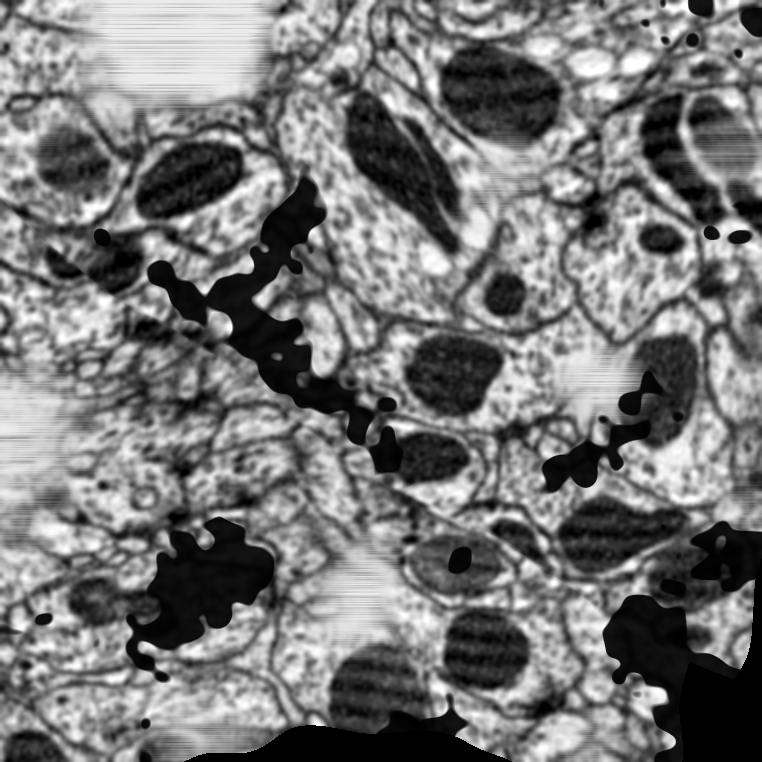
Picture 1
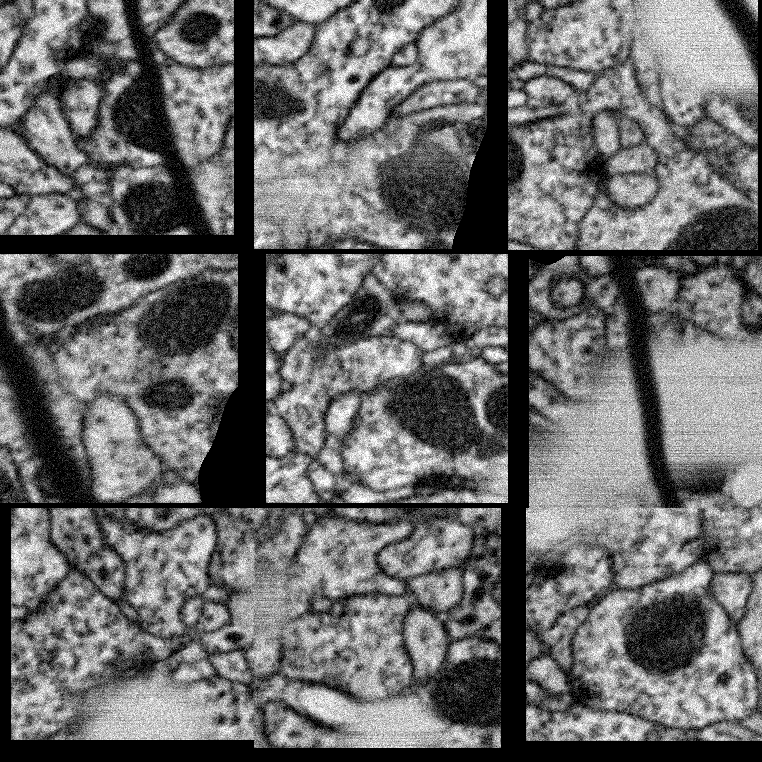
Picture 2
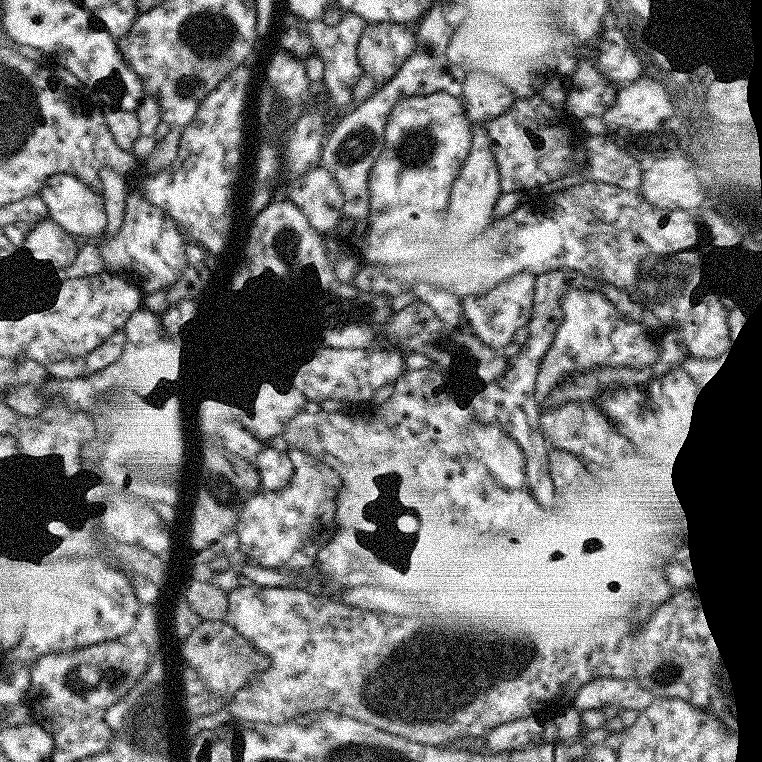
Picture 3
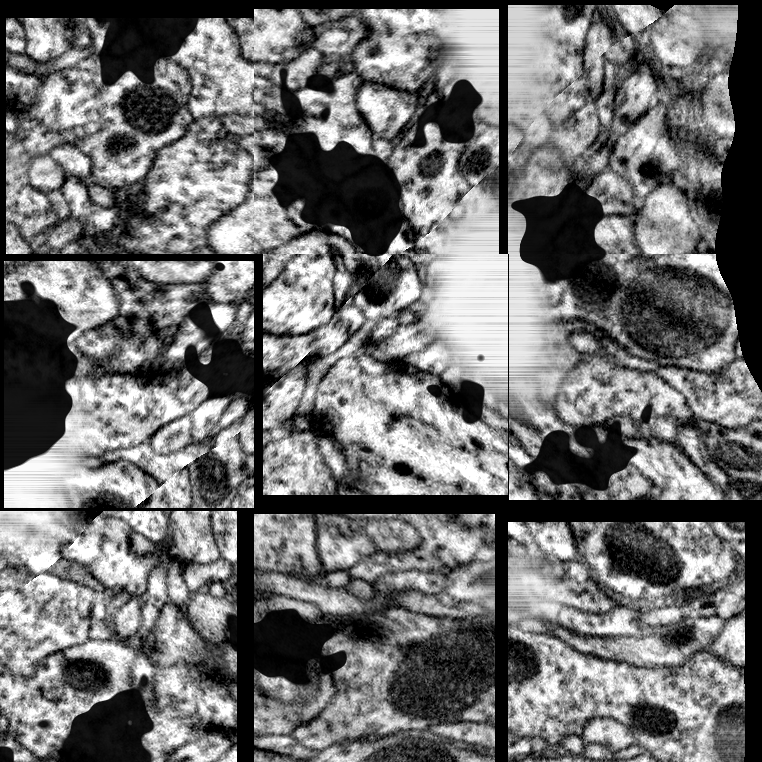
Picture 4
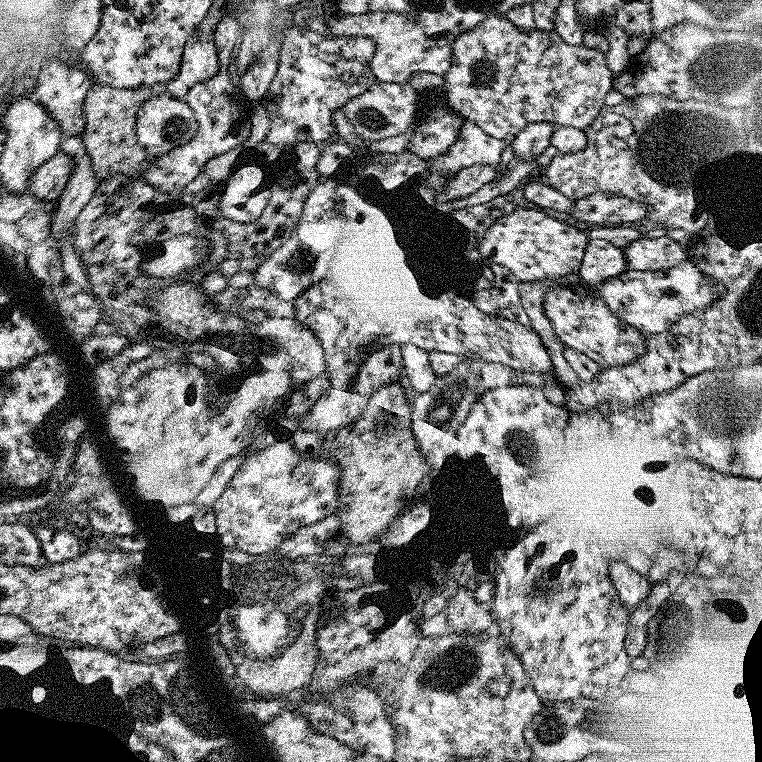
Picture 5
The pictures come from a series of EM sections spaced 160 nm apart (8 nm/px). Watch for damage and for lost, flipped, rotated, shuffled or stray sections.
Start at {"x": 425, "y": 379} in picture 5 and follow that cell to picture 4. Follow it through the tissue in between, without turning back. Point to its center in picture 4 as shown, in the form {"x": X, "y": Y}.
{"x": 207, "y": 415}

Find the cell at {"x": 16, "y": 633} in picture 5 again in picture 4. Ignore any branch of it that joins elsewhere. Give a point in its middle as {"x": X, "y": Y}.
{"x": 607, "y": 730}

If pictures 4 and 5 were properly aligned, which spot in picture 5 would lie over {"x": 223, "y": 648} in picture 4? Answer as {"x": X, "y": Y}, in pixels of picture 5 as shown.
{"x": 335, "y": 612}

